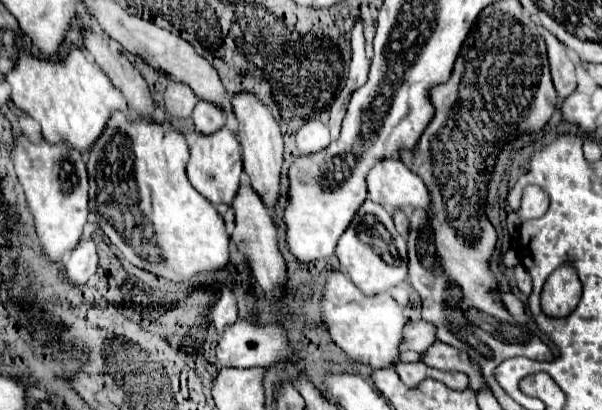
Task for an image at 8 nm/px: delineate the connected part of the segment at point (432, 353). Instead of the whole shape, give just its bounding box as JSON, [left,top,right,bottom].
[422,340,484,394]

